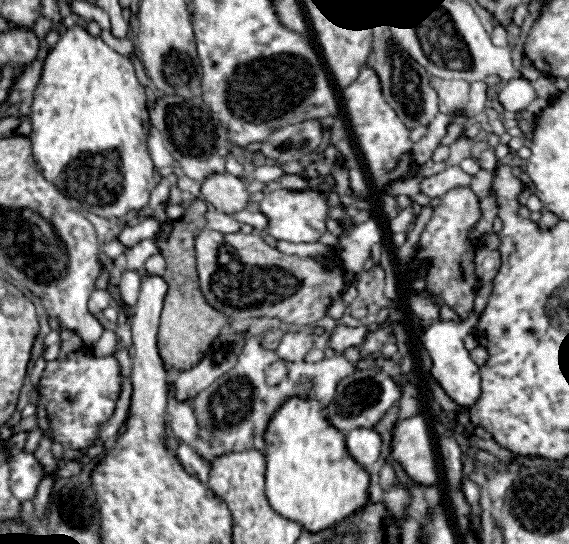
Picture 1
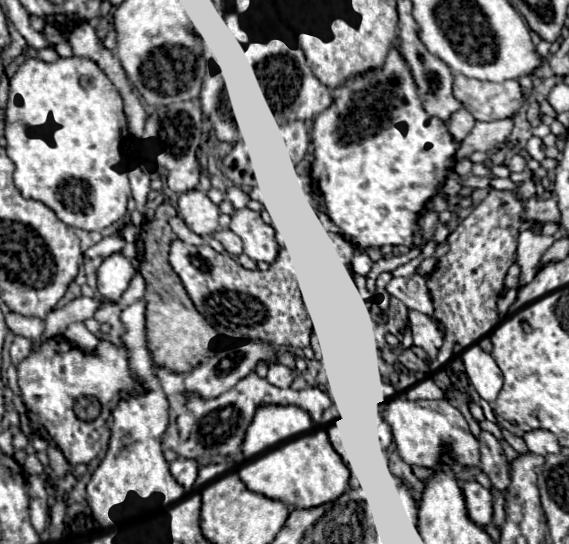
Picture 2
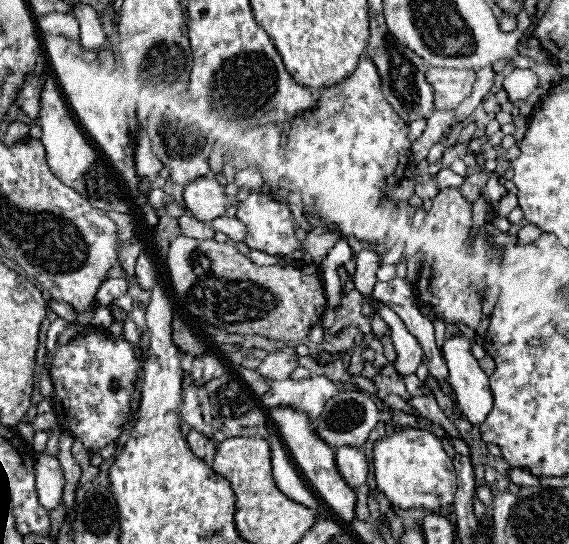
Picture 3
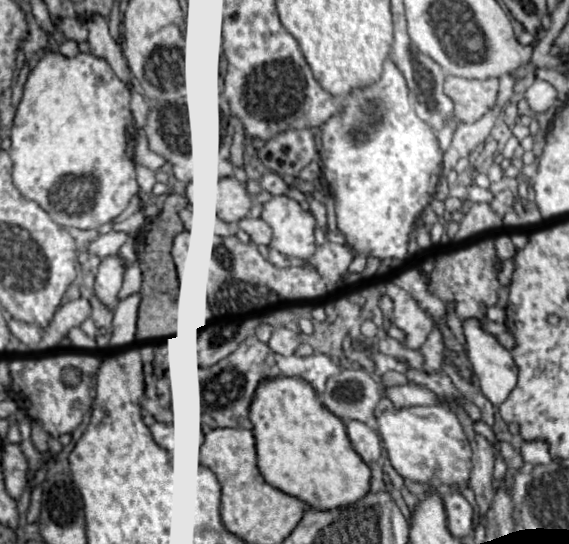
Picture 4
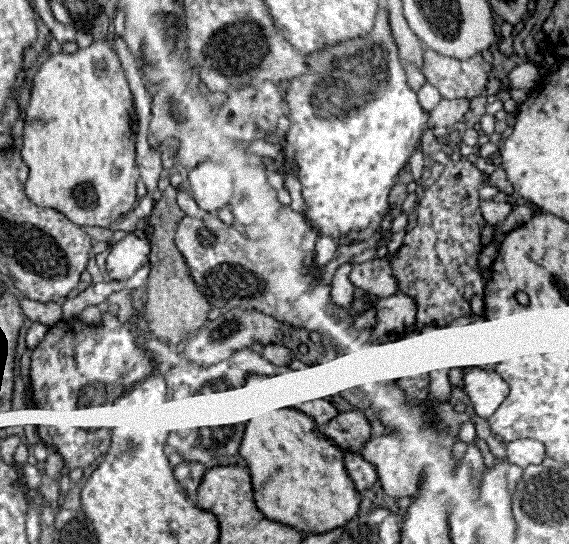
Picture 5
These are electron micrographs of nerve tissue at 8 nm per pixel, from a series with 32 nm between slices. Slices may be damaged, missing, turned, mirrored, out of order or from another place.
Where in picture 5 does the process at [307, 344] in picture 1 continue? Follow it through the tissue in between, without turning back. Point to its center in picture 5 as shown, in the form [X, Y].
[279, 355]

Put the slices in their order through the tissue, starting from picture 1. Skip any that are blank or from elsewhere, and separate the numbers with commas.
1, 3, 4, 2, 5

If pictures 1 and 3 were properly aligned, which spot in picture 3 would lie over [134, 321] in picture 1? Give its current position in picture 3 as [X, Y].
[148, 309]

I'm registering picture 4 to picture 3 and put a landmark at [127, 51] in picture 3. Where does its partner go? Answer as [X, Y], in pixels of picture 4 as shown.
[133, 56]

